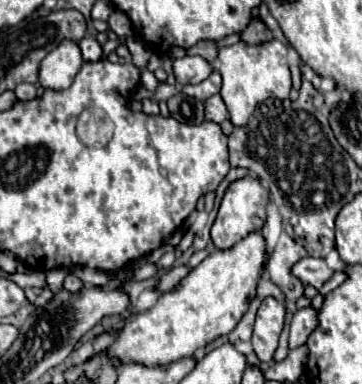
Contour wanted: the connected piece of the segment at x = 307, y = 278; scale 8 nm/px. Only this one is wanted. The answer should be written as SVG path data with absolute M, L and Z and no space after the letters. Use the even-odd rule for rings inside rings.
M305 257L293 267L293 275L299 277L305 285L313 285L313 287L321 289L321 285L333 277L333 269L327 267L325 259Z

